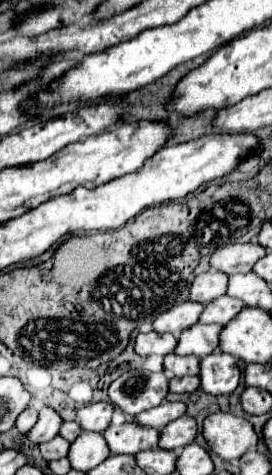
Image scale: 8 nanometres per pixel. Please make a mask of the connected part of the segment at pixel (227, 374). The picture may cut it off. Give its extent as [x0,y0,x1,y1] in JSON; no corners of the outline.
[200,351,240,395]

